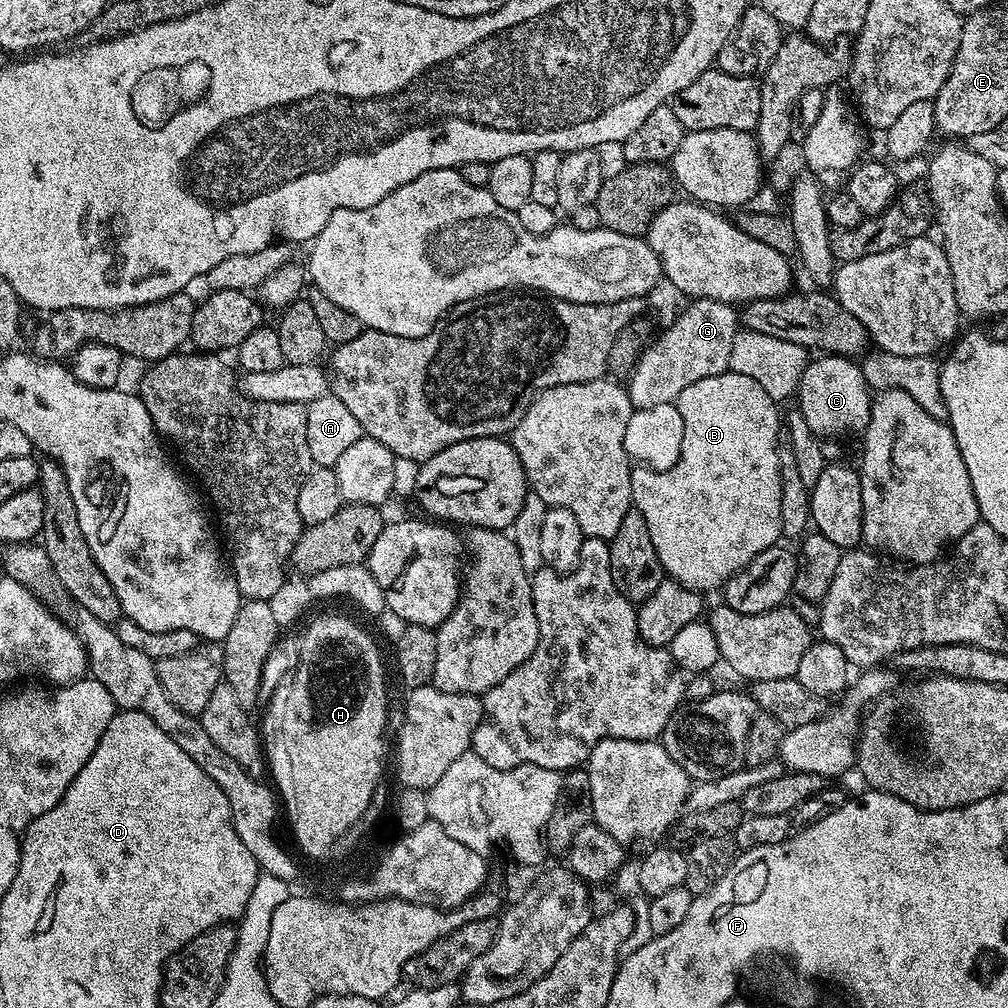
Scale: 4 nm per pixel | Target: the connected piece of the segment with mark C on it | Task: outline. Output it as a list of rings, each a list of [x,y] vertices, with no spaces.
[[[831,354],[809,359],[800,379],[799,396],[798,411],[802,418],[806,418],[806,426],[810,426],[821,441],[840,440],[843,436],[859,437],[870,422],[874,396],[863,377],[861,365],[855,359]]]

